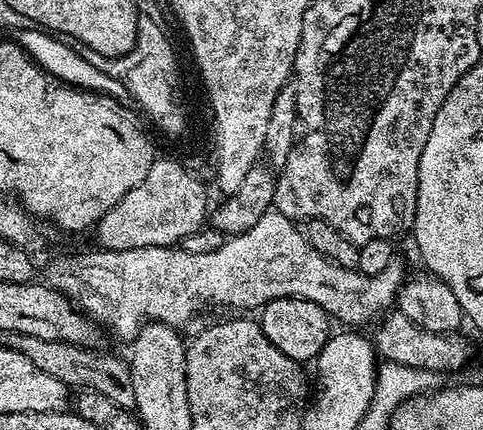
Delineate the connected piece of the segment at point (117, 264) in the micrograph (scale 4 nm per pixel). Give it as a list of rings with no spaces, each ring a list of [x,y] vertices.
[[[276,209],[269,210],[259,222],[251,225],[247,233],[226,238],[225,243],[211,253],[187,253],[179,245],[171,247],[144,247],[126,251],[77,251],[74,255],[61,255],[45,271],[44,282],[53,290],[67,296],[90,319],[117,339],[132,341],[142,324],[150,321],[180,325],[193,315],[200,303],[222,303],[225,307],[254,307],[260,309],[273,299],[295,297],[315,301],[341,325],[369,323],[380,320],[396,304],[397,294],[407,278],[401,259],[395,257],[387,269],[374,275],[349,270],[310,245],[304,230],[294,220]]]

